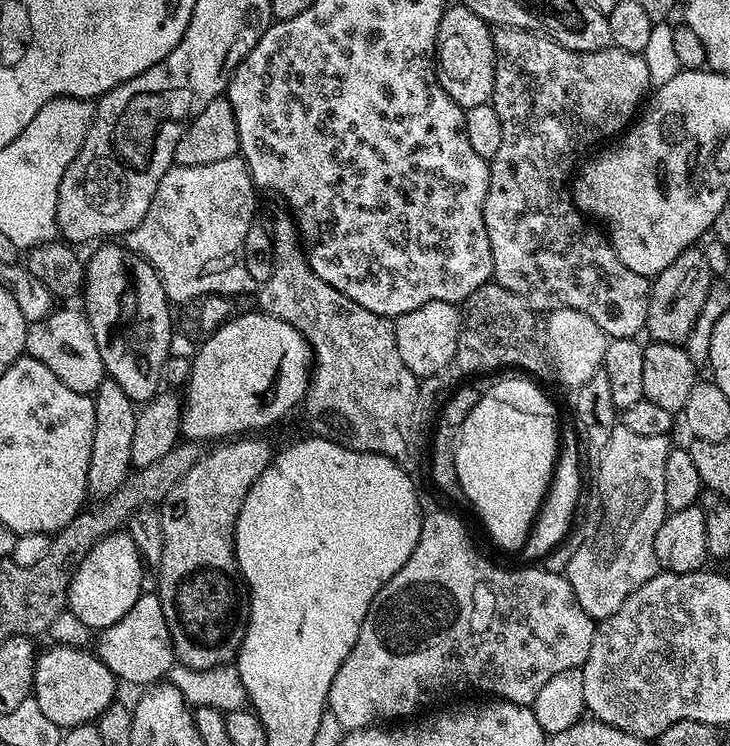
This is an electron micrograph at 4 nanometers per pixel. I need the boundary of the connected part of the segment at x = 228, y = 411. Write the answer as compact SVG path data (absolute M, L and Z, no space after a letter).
M259 310L243 312L233 316L217 332L207 337L197 347L196 355L191 357L192 369L186 385L188 393L183 393L180 413L180 430L185 441L220 442L225 438L255 433L252 432L255 428L270 427L304 399L314 367L312 347L306 338L294 330L290 322L282 322L282 318L274 318Z

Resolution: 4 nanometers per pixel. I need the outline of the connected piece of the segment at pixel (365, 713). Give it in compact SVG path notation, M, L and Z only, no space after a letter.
M432 512L423 517L420 521L420 533L418 534L418 546L414 546L414 554L410 554L410 558L406 558L406 566L402 566L402 570L398 570L398 574L394 574L394 578L390 578L390 582L386 582L386 586L382 586L382 590L378 590L378 594L374 598L374 602L370 606L370 610L366 614L366 618L362 622L362 626L358 630L358 638L354 642L354 646L350 650L350 654L346 654L346 662L342 662L342 666L338 666L338 674L334 674L334 682L330 682L330 694L328 695L327 711L334 714L334 718L338 718L338 722L345 730L355 730L357 728L370 728L373 726L383 725L385 722L396 722L399 716L408 716L404 718L412 718L419 708L431 709L435 700L444 700L447 696L452 696L455 692L464 692L468 687L477 688L480 692L488 692L489 697L509 700L515 704L526 704L531 706L534 698L538 698L538 690L542 690L542 686L546 686L546 682L550 682L550 678L554 678L554 674L562 674L562 670L570 670L571 668L580 668L586 662L586 658L590 654L590 642L594 642L594 634L596 633L597 621L590 618L590 614L586 614L586 610L582 610L582 606L578 606L578 598L574 594L574 590L570 586L567 575L558 572L547 572L543 566L521 566L517 572L511 572L508 568L495 568L490 561L484 556L476 553L476 548L472 545L472 540L468 537L468 528L455 516L452 512Z

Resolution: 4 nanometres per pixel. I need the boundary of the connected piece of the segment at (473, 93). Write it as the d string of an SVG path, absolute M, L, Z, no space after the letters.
M463 3L445 7L442 22L436 31L436 76L442 90L454 98L462 109L489 103L494 90L496 51L492 41L492 28L488 21L464 7Z

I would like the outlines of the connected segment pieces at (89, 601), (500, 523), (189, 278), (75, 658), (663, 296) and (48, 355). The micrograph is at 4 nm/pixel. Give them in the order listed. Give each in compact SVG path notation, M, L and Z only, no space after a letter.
M127 531L113 532L98 541L79 564L68 587L67 609L94 632L104 631L139 605L146 571L140 551Z
M480 400L466 422L462 422L460 438L456 442L456 473L460 488L464 491L464 500L472 503L474 511L480 515L488 536L500 548L508 552L519 553L527 542L540 504L547 494L555 470L557 451L560 447L558 420L540 420L540 416L520 416L496 400Z
M176 164L169 168L166 174L162 174L162 182L158 182L158 190L154 190L154 198L150 202L150 210L146 210L146 218L142 218L142 222L134 231L127 233L126 247L135 252L137 256L141 256L155 270L169 301L182 305L187 300L193 300L199 296L210 296L210 288L218 288L218 282L214 282L214 254L218 252L218 232L220 232L220 228L244 228L246 218L254 218L249 212L228 212L228 194L230 192L232 190L216 190L216 186L206 186L206 166L182 166L181 164Z
M51 646L36 657L32 679L32 696L61 730L96 722L102 713L117 699L118 678L91 651L67 646Z
M693 246L678 254L678 258L674 258L674 262L670 262L670 266L666 266L666 270L659 272L651 281L647 335L652 335L649 337L655 342L683 345L694 330L694 322L698 322L702 306L706 306L706 294L710 294L713 282L714 277L703 247Z
M57 307L46 318L29 324L24 351L48 367L58 382L66 382L75 392L95 394L106 378L102 354L98 354L98 342L94 342L94 330L79 307Z

